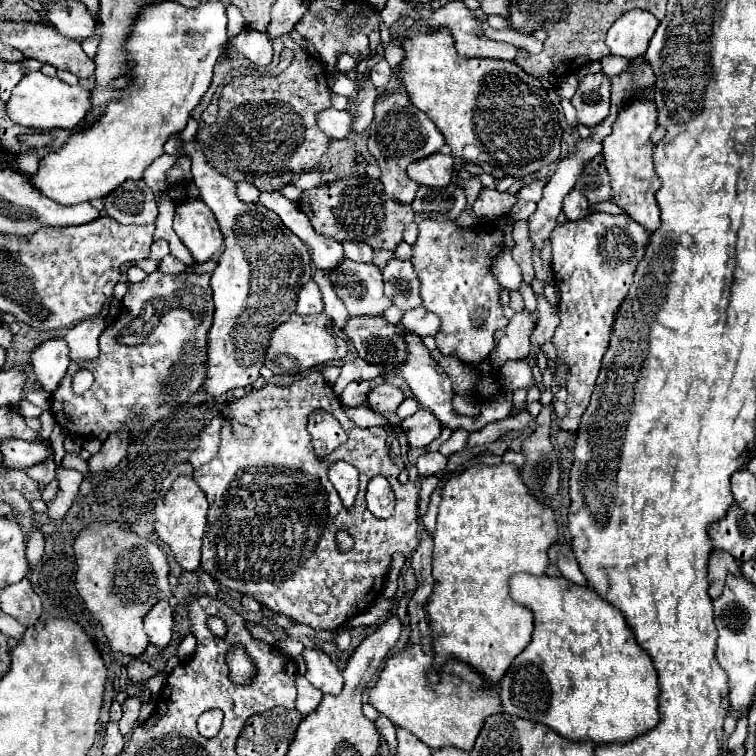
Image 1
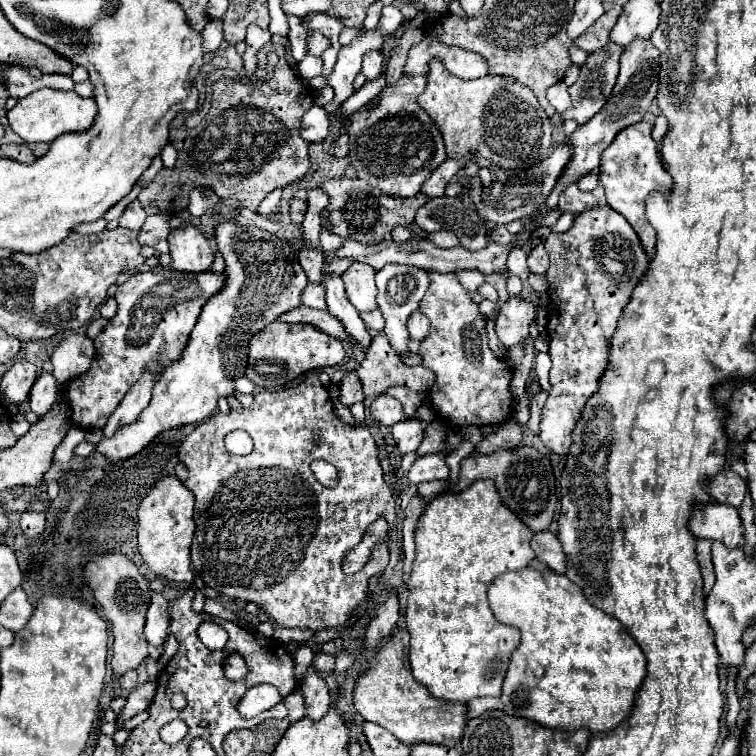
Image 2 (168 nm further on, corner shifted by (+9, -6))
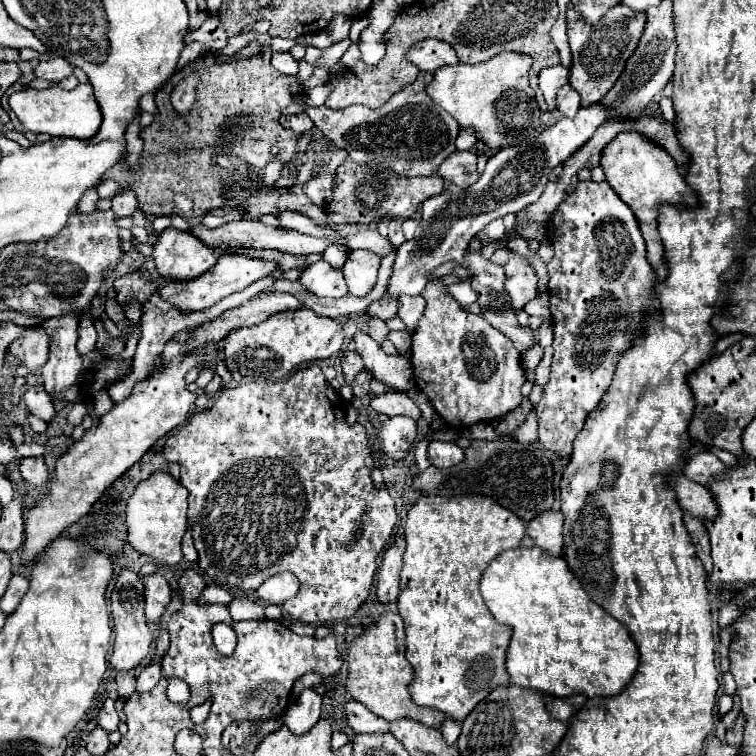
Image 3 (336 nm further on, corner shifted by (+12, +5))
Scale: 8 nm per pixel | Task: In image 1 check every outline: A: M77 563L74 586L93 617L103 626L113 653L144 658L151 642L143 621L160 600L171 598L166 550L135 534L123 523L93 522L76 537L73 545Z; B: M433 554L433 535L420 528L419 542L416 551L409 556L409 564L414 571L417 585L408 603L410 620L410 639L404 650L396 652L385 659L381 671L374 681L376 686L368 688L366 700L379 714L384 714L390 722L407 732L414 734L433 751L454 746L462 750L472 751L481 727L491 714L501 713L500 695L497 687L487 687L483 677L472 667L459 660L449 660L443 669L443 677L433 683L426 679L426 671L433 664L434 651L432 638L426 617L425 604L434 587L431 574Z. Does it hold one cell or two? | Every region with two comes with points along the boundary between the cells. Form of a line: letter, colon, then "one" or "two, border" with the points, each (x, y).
A: one
B: one

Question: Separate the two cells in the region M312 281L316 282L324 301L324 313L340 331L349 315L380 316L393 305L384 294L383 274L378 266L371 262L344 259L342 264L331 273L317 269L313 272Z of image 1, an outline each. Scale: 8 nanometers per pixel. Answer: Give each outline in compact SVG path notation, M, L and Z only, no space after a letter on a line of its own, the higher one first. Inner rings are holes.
M344 259L338 268L327 273L327 277L334 284L336 295L338 295L340 301L344 302L349 315L380 316L390 305L393 305L393 302L389 301L389 298L386 298L384 294L381 269L371 262Z
M320 269L313 272L312 281L316 282L318 289L320 289L325 305L324 313L332 320L335 327L341 331L349 316L349 312L344 302L340 301L338 295L336 295L334 284L327 277L327 273Z

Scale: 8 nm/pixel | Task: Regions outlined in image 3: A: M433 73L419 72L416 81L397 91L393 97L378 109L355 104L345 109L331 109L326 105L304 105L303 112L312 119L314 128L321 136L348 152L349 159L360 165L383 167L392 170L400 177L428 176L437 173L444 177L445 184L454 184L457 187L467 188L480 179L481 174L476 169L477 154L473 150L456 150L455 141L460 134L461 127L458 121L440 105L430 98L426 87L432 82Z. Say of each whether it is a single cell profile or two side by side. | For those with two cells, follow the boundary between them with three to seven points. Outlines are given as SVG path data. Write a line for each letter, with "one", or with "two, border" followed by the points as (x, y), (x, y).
A: two, border (457, 150), (452, 152), (439, 165), (436, 172)

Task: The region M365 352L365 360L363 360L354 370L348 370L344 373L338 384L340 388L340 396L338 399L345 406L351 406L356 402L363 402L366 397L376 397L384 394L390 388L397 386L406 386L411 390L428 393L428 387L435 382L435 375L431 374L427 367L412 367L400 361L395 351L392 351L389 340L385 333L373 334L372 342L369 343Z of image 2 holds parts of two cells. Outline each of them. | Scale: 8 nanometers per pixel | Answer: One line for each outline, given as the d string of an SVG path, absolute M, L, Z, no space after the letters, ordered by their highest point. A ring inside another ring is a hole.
M385 333L373 334L372 342L369 343L364 352L365 360L356 366L353 371L355 371L359 381L361 381L361 387L363 387L366 397L374 398L379 396L379 394L386 393L390 388L404 385L413 391L427 394L428 387L435 382L435 375L431 374L427 367L412 367L402 363L400 358L395 354L395 351L392 351Z
M348 370L344 373L338 384L340 388L340 396L338 399L345 406L351 406L356 402L363 402L366 398L363 387L361 387L361 381L355 371Z

